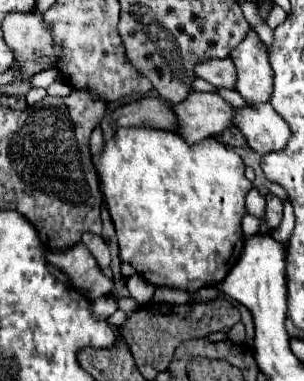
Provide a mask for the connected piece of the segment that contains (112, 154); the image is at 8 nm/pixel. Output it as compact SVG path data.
M120 127L104 141L96 169L102 179L106 207L116 225L120 257L138 269L148 283L194 293L202 287L218 285L242 255L244 239L240 221L246 213L244 199L252 189L252 183L244 177L244 161L240 155L214 137L190 145L182 135L172 131Z

